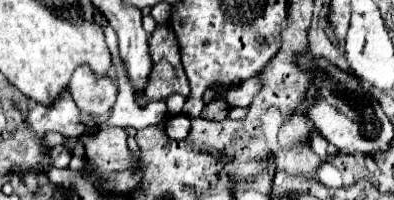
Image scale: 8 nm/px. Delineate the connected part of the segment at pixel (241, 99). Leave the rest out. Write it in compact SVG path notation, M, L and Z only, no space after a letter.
M255 76L255 78L251 78L251 80L245 80L243 84L231 88L231 90L225 94L225 100L227 100L229 108L237 108L237 106L247 108L247 106L255 100L255 96L259 94L259 90L261 90L261 82L259 82L259 78Z

